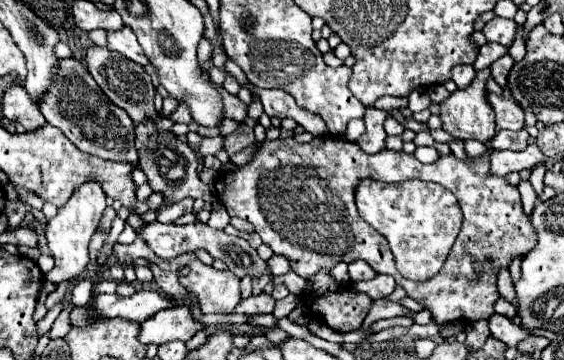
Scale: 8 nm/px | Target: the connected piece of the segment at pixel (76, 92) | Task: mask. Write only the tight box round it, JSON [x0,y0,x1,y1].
[41,57,139,167]

